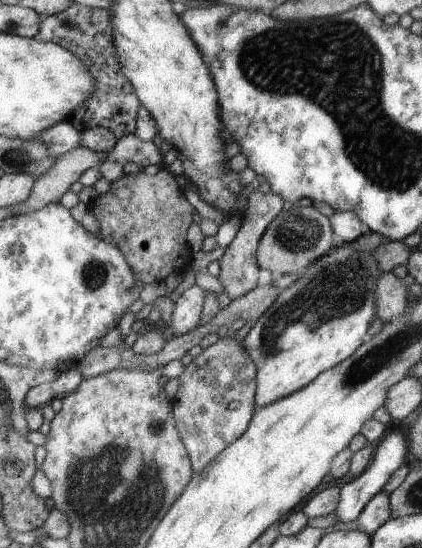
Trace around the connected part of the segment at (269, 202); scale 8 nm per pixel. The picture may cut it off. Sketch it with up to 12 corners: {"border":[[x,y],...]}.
{"border":[[253,190],[218,260],[231,300],[257,287],[258,241],[286,203]]}

